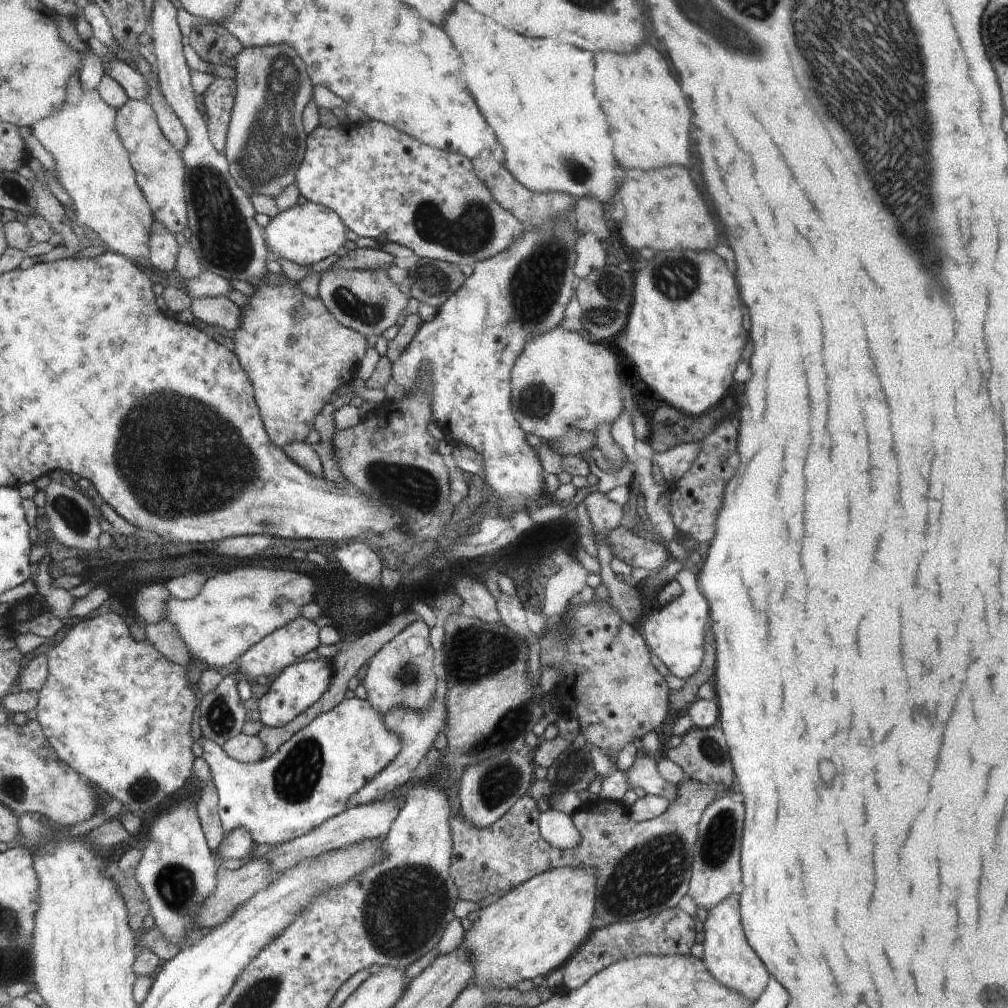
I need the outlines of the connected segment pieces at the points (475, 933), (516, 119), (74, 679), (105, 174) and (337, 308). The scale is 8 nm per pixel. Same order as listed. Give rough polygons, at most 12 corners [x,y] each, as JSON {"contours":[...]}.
{"contours":[[[554,868],[473,915],[472,985],[548,976],[590,936],[594,874]],[[466,2],[464,78],[532,192],[608,206],[626,172],[594,54]],[[116,613],[50,650],[38,720],[134,814],[194,774],[188,665]],[[80,71],[32,126],[76,221],[151,258],[156,218],[118,130]],[[336,266],[318,297],[345,327],[380,336],[408,304],[386,270]]]}

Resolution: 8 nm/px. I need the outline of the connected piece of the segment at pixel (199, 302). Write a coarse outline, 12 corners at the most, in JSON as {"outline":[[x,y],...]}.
{"outline":[[226,296],[195,299],[200,321],[232,332],[241,308]]}

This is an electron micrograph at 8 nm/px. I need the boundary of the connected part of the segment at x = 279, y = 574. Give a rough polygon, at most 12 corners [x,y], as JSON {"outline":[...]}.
{"outline":[[236,567],[168,619],[224,668],[295,621],[316,578]]}

